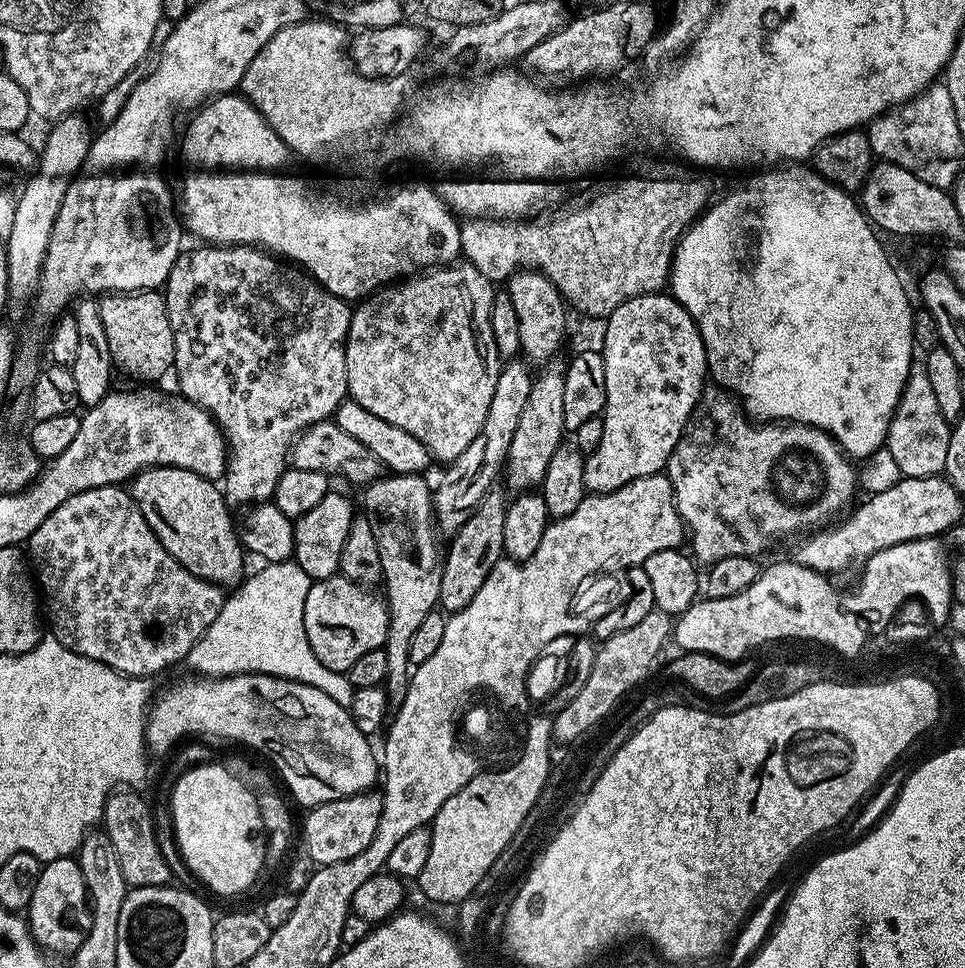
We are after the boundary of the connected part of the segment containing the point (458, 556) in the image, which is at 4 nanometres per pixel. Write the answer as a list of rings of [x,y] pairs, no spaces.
[[[499,490],[486,493],[484,500],[462,522],[457,532],[451,533],[446,551],[443,553],[444,569],[442,570],[442,590],[439,607],[451,614],[470,606],[474,594],[482,590],[482,582],[494,570],[494,566],[505,555],[502,542],[502,525],[506,523],[506,496]]]

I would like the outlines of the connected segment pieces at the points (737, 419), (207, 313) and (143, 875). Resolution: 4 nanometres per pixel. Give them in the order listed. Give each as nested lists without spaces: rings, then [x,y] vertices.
[[[719,386],[705,387],[704,393],[696,403],[695,410],[690,414],[686,422],[684,432],[678,438],[678,446],[668,459],[666,475],[670,486],[672,487],[672,497],[676,500],[676,509],[681,520],[684,521],[685,529],[692,530],[696,524],[696,516],[713,516],[716,520],[721,520],[730,531],[736,536],[712,536],[708,540],[708,548],[715,556],[715,559],[721,560],[727,556],[743,556],[745,554],[760,554],[760,551],[767,546],[771,540],[776,540],[779,536],[788,536],[791,532],[803,533],[805,530],[815,529],[823,522],[827,516],[832,516],[848,499],[852,496],[852,491],[858,488],[858,472],[854,467],[853,461],[844,455],[840,445],[828,432],[820,428],[815,428],[809,424],[794,424],[791,422],[757,422],[751,419],[743,407],[729,393],[725,392]]]
[[[246,244],[196,247],[200,248],[192,248],[189,252],[188,249],[181,251],[162,289],[170,326],[174,330],[174,377],[176,376],[177,382],[180,383],[179,395],[206,409],[215,418],[216,425],[224,431],[224,439],[228,442],[228,466],[222,477],[222,491],[229,505],[255,506],[275,497],[278,478],[282,478],[290,464],[293,440],[302,430],[335,417],[336,407],[348,396],[346,338],[350,330],[352,308],[349,301],[339,300],[337,296],[327,292],[317,280],[313,280],[303,271],[294,270],[291,263],[281,262],[273,253],[266,252],[263,248],[254,248]]]
[[[116,790],[109,796],[102,817],[103,831],[107,832],[114,850],[118,854],[118,866],[122,866],[122,878],[126,878],[129,889],[142,886],[165,886],[172,876],[172,868],[160,849],[156,837],[156,824],[148,813],[148,804],[136,790]]]

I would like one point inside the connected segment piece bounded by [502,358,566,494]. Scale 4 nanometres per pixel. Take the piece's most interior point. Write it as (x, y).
(540, 432)

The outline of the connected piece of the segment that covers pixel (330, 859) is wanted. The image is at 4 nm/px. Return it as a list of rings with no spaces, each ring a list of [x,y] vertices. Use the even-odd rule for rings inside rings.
[[[369,790],[360,792],[356,796],[337,796],[325,799],[324,803],[317,804],[307,809],[308,817],[304,820],[303,851],[308,852],[316,866],[346,862],[346,858],[354,858],[354,854],[362,854],[366,846],[370,846],[374,834],[378,830],[378,818],[382,818],[383,795],[379,791]]]

